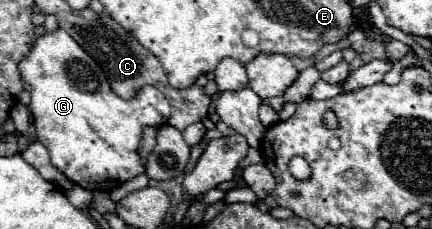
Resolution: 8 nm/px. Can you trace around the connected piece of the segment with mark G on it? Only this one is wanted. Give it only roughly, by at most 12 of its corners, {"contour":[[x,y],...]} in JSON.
{"contour":[[63,30],[19,62],[37,140],[91,192],[145,172],[163,92],[119,98]]}

